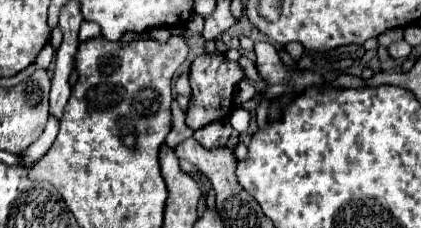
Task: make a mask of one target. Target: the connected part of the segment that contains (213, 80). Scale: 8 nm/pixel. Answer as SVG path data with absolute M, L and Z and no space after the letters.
M220 52L216 54L204 54L198 56L192 62L190 68L190 86L192 86L192 98L188 104L188 114L186 114L186 126L192 130L200 130L216 120L222 120L232 114L234 110L234 94L238 84L244 78L244 70L240 68L238 62L226 62Z

